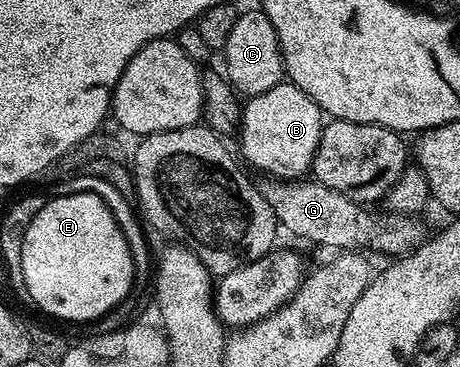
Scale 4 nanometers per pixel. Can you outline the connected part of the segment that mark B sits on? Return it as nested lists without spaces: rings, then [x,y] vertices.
[[[277,83],[268,93],[249,96],[240,111],[242,155],[247,168],[255,167],[266,177],[277,180],[301,180],[314,166],[314,154],[320,145],[324,113],[295,83]]]

